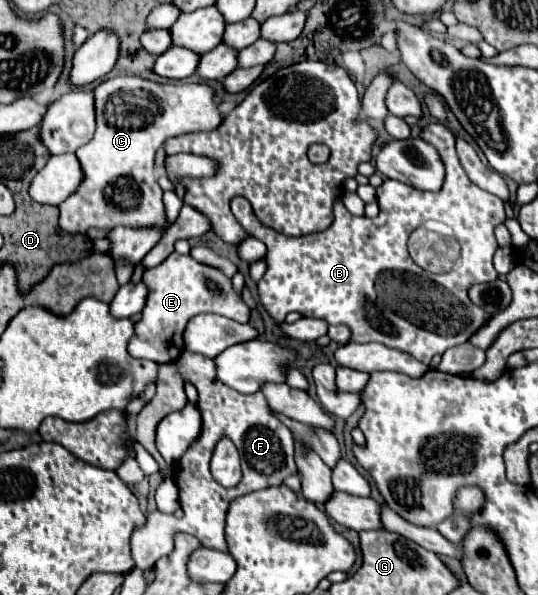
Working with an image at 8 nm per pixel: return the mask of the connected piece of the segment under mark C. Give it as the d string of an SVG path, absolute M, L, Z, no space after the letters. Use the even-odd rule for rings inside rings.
M119 76L101 82L95 90L95 120L97 130L89 144L81 146L75 156L81 162L83 180L79 190L75 190L65 202L59 206L59 226L67 234L87 234L89 228L111 230L117 226L127 228L159 228L161 234L169 228L165 218L163 206L163 190L159 188L153 164L155 152L169 140L171 136L181 136L189 132L209 132L221 124L221 114L213 102L213 90L199 82L199 84L157 84L143 80L139 76Z

